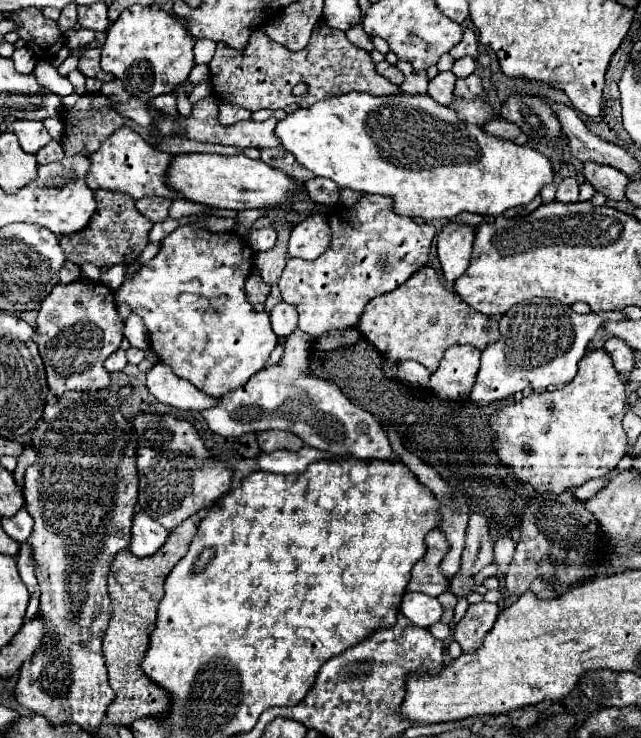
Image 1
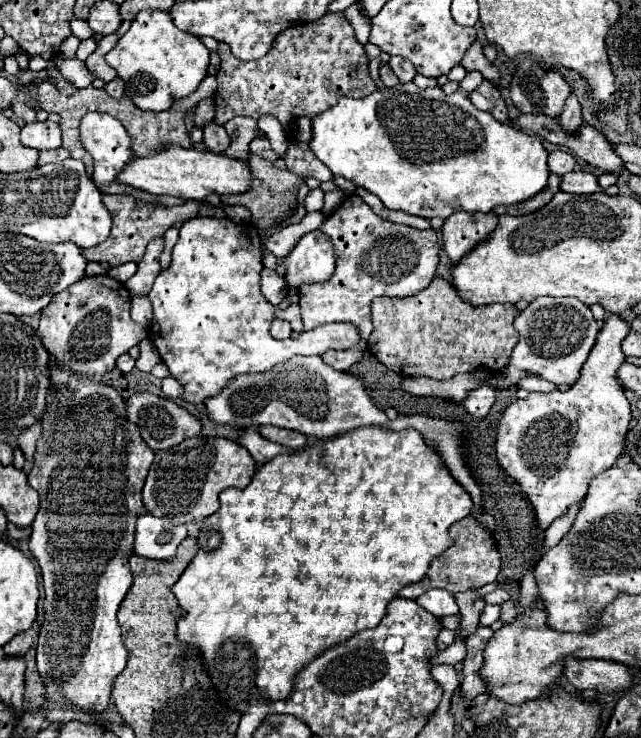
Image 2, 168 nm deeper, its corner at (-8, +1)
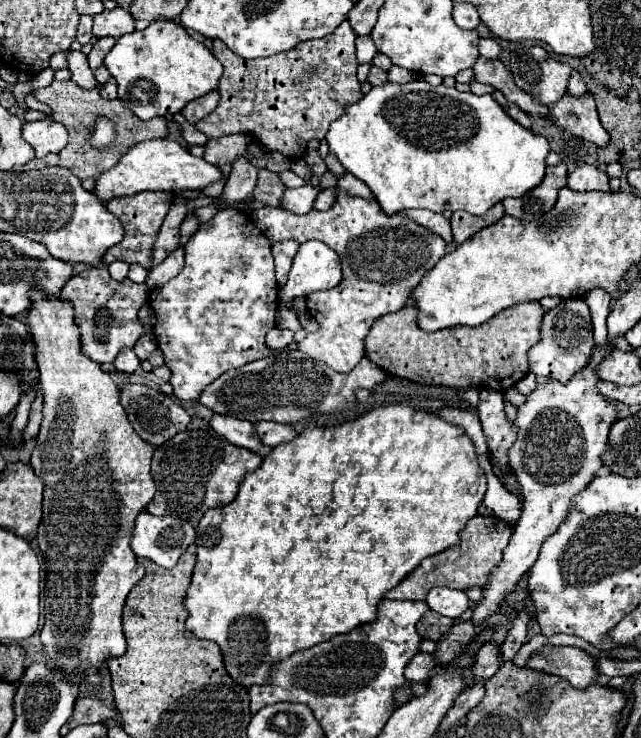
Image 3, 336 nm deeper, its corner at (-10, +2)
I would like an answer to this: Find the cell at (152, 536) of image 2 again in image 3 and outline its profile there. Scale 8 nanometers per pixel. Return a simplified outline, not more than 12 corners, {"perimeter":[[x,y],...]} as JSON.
{"perimeter":[[139,513],[137,557],[171,569],[195,541],[191,523]]}

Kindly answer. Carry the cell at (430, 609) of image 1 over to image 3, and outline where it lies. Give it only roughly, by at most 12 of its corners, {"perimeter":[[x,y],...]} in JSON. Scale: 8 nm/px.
{"perimeter":[[433,587],[425,601],[439,615],[457,619],[469,607],[467,595]]}

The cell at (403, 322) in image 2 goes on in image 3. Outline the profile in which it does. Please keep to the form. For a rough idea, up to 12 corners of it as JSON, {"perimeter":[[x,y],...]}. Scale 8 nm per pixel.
{"perimeter":[[415,303],[373,323],[391,375],[507,391],[529,371],[543,307],[427,333]]}

